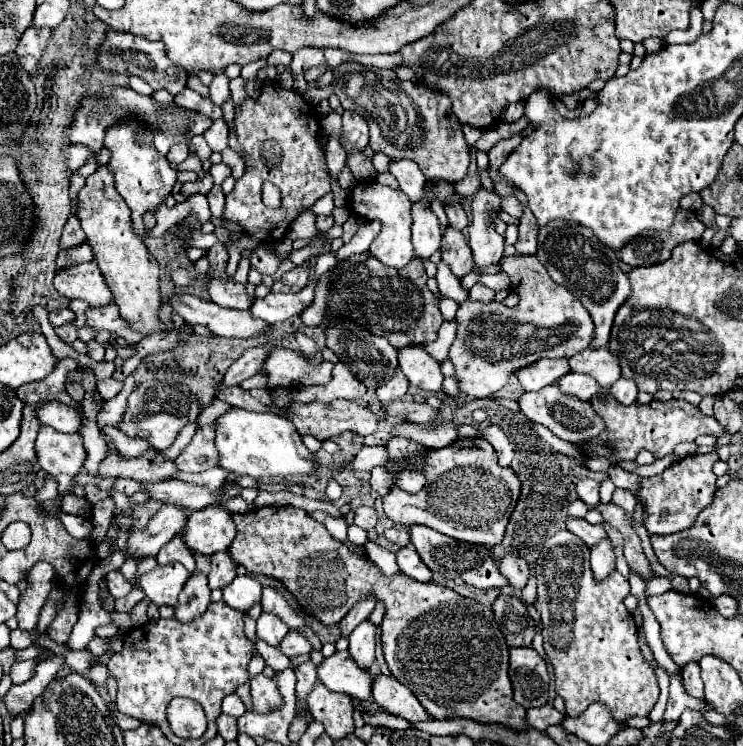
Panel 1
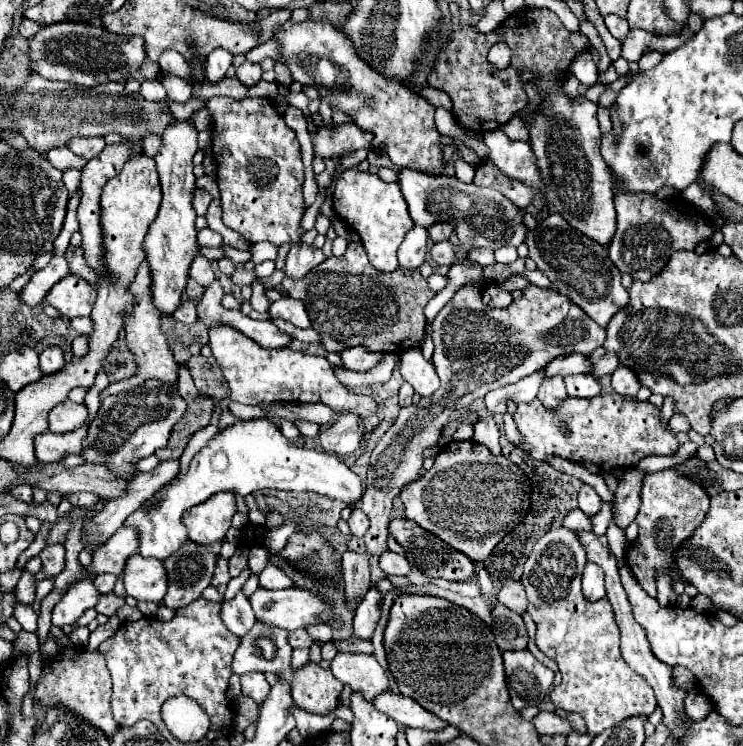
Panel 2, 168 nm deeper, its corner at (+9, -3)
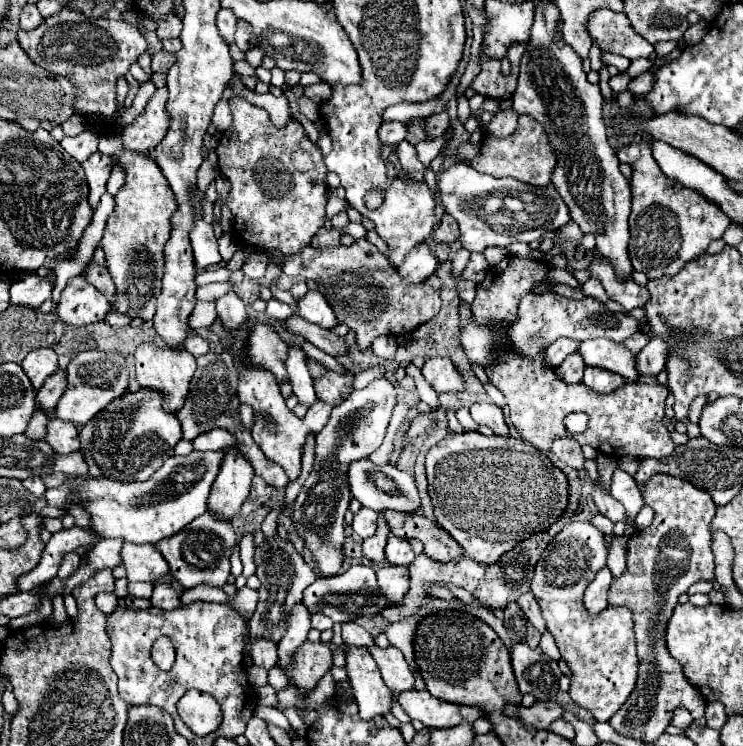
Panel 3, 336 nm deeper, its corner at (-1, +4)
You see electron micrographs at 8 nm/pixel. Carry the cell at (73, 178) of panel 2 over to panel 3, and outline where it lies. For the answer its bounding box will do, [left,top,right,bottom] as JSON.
[60,130,98,162]

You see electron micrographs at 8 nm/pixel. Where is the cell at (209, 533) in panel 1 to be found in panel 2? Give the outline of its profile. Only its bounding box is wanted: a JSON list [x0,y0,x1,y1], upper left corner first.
[184,491,236,545]

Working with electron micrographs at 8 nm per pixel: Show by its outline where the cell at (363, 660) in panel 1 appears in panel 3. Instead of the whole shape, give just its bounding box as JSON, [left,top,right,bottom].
[376,566,408,606]

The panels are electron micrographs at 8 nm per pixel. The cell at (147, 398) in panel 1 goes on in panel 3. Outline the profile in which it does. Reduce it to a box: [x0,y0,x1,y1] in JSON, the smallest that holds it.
[80,388,182,482]

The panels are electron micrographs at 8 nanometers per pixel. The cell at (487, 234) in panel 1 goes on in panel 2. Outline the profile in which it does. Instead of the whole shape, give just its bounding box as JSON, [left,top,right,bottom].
[470,249,494,265]

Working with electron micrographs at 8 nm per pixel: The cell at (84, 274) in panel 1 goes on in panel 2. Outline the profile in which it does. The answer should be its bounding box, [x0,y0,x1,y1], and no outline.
[46,275,96,319]

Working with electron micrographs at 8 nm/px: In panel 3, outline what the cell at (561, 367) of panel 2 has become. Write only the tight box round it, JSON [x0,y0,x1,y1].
[578,338,638,382]

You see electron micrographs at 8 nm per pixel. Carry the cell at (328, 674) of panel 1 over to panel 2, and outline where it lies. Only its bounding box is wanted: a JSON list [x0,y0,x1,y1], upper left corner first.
[332,653,388,701]

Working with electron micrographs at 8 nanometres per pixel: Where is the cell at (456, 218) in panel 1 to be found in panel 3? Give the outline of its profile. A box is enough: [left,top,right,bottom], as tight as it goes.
[432,214,458,244]

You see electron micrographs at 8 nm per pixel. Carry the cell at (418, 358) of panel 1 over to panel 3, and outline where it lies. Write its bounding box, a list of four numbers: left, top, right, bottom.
[422,358,462,392]

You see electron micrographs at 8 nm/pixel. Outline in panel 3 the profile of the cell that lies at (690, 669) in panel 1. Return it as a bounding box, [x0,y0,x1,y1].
[706,702,726,728]

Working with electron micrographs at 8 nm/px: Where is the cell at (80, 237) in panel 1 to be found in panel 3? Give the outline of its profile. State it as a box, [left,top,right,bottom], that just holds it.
[86,260,114,304]

